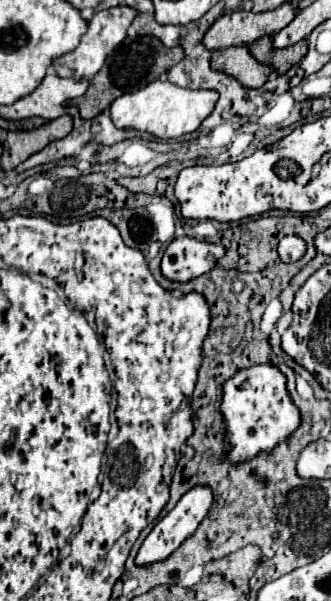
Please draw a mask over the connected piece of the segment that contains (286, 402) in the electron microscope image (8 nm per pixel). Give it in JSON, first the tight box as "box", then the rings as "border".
{"box":[221,365,301,463],"border":[[[271,365],[241,369],[235,373],[235,377],[225,381],[221,413],[227,423],[229,441],[233,443],[233,451],[229,453],[233,463],[249,461],[255,457],[255,453],[273,449],[279,445],[279,441],[285,441],[297,429],[301,415],[285,389],[285,381],[285,375]]]}

